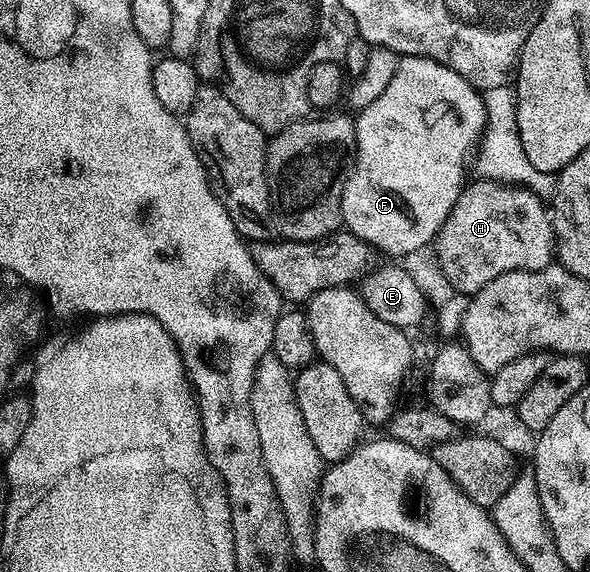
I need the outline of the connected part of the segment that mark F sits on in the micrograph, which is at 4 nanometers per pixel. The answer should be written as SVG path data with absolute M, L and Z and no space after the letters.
M400 56L397 63L397 71L393 74L393 79L389 82L389 87L385 87L385 95L380 95L374 103L369 103L369 107L358 110L354 118L355 123L355 163L353 172L347 177L347 182L343 188L343 198L341 199L341 211L343 212L343 225L346 232L352 233L354 237L360 237L372 250L388 253L388 258L403 259L406 253L415 253L418 249L423 249L432 244L440 226L447 217L451 207L462 192L465 186L463 179L463 159L467 151L472 150L473 144L478 140L485 124L485 114L483 112L482 98L480 90L474 89L465 78L457 75L449 67L437 63L428 57L404 57Z

